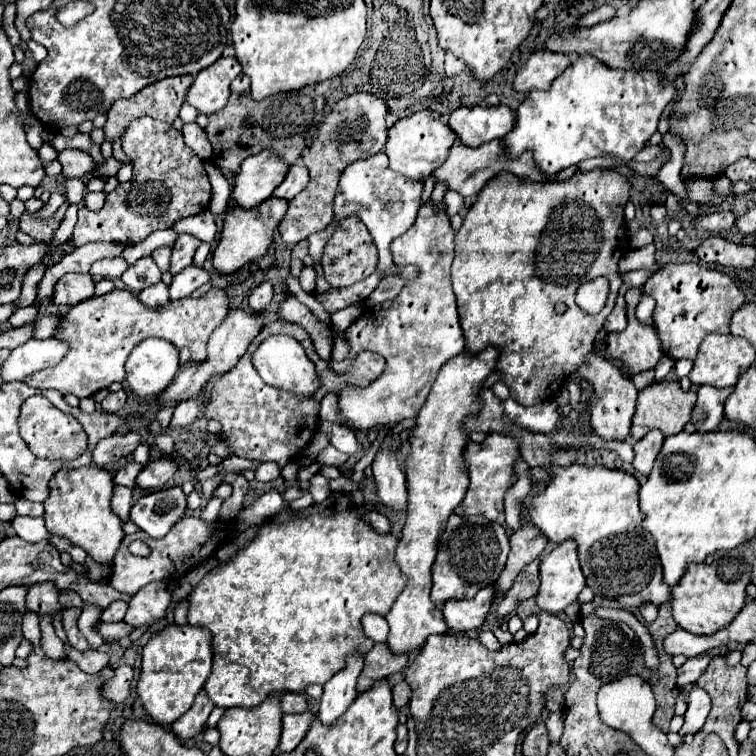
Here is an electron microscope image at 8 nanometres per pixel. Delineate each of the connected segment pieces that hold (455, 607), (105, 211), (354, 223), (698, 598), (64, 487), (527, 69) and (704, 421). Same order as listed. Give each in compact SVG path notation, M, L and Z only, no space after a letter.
M494 587L480 589L474 599L454 601L450 599L444 603L444 621L452 633L464 633L482 627L490 607L494 603Z
M136 117L122 135L122 149L134 163L136 179L120 183L106 195L106 203L100 211L78 211L78 221L72 233L76 247L92 241L116 241L116 243L140 243L156 229L170 229L176 221L202 213L210 201L210 181L204 169L204 161L194 155L182 141L182 133L170 123Z
M346 217L338 223L330 243L326 245L322 257L322 267L328 283L334 288L349 287L354 281L368 277L378 263L376 245L366 229L366 225L358 217Z
M722 557L710 565L688 565L678 587L672 589L672 615L676 623L694 635L714 635L728 627L746 603L750 575L752 565L744 561L744 557Z
M94 463L78 469L60 469L52 477L50 493L44 501L44 521L50 533L70 539L74 545L80 545L88 555L98 563L110 565L122 539L122 521L110 509L110 499L114 491L114 477L108 469L96 467Z
M548 51L532 53L514 79L514 89L528 93L530 89L548 89L550 83L572 63L570 55L558 55Z
M702 385L698 389L698 401L692 409L692 423L698 431L712 431L720 425L724 417L724 401L730 397L734 387L716 389L710 385Z

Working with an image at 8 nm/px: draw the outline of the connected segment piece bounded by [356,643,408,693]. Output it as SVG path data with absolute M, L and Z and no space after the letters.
M374 643L370 653L364 657L364 669L356 683L356 691L362 693L370 689L376 681L402 671L406 663L408 663L408 655L392 655L386 643Z

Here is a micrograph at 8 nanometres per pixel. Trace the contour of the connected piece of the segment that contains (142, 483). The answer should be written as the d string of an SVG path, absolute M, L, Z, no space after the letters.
M172 459L150 461L140 471L140 475L136 477L136 487L140 487L140 489L160 489L160 487L164 487L170 481L170 477L174 475L176 467L178 465Z

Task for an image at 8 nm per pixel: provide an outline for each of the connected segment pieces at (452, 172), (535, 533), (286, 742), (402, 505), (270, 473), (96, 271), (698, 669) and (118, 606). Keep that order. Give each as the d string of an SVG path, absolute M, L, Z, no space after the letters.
M488 141L476 149L470 149L462 143L454 143L452 151L450 151L450 157L432 173L432 179L442 185L446 185L446 191L456 191L460 193L462 197L472 197L476 195L492 177L500 175L500 173L514 173L516 177L520 179L532 179L532 181L544 181L544 179L554 179L554 175L544 175L542 171L536 171L534 167L534 159L532 159L532 153L524 153L520 155L518 159L506 159L504 153L502 153L502 147L500 147L500 141Z
M522 523L522 529L512 533L512 537L510 537L512 549L510 549L506 567L500 573L500 579L496 581L498 597L508 593L508 589L512 587L512 583L518 577L518 573L522 571L522 567L526 567L530 561L534 561L544 551L546 545L548 545L548 539L544 539L544 535L532 523Z
M310 711L296 713L296 715L284 715L282 717L284 731L282 731L282 739L280 739L278 749L280 751L294 751L294 747L298 747L300 741L304 739L304 735L308 733L308 727L312 725L312 717L314 715Z
M378 453L372 463L372 471L374 471L374 483L376 483L376 493L380 503L384 503L390 509L406 513L408 483L396 457L392 453Z
M262 463L256 469L256 479L258 481L274 481L280 477L280 465L276 463Z
M120 255L120 257L106 257L106 259L100 259L92 265L90 273L92 275L102 275L102 277L108 277L108 279L116 279L122 275L122 271L128 269L128 263L126 259Z
M710 653L688 659L682 667L678 667L678 679L676 679L676 685L678 685L678 687L684 687L684 685L692 685L692 683L696 683L698 677L706 671L706 667L708 667L708 663L710 663L712 659L714 659L714 655L710 655Z
M114 601L114 603L110 603L104 611L102 611L102 621L122 621L124 619L124 615L126 615L126 609L128 609L128 605L126 605L126 601Z

